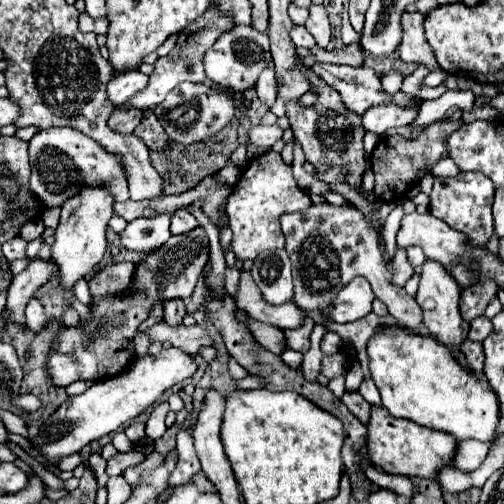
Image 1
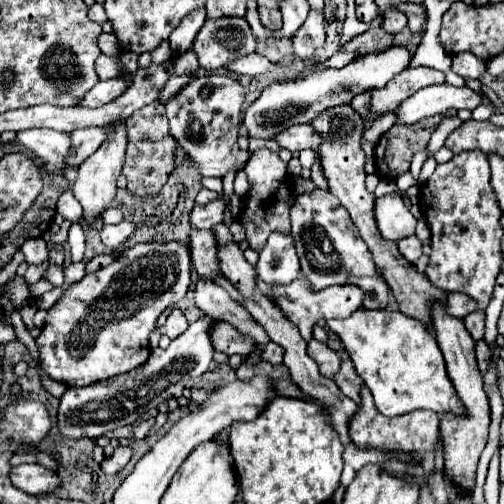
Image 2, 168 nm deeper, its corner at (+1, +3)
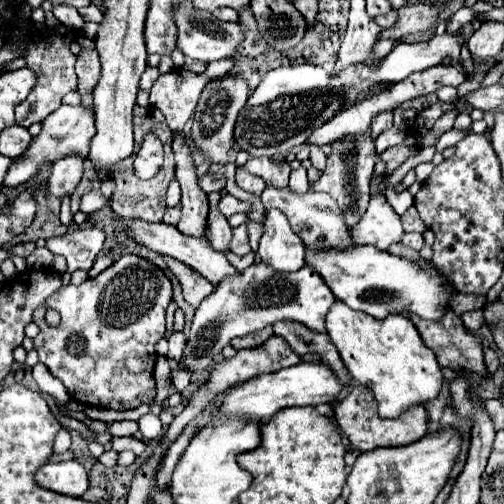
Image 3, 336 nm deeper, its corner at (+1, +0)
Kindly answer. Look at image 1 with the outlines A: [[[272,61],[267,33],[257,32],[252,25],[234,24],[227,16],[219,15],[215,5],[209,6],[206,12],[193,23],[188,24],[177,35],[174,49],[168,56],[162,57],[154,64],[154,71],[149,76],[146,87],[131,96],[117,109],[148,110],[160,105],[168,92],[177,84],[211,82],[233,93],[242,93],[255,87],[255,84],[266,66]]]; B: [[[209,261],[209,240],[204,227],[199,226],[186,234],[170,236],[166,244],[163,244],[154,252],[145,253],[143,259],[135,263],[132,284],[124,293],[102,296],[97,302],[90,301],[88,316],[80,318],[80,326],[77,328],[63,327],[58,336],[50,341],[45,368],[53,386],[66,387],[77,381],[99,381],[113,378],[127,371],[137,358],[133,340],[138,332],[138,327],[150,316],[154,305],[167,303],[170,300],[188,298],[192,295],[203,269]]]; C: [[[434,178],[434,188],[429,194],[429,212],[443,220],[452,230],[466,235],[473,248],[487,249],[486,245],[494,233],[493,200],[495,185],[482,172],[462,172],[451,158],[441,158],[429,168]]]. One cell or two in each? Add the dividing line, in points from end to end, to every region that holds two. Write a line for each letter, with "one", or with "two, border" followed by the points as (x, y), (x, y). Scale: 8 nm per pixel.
A: two, border (234, 24), (230, 29), (224, 31), (202, 56), (202, 67), (208, 81)
B: one
C: two, border (461, 171), (456, 175), (437, 175), (435, 177)

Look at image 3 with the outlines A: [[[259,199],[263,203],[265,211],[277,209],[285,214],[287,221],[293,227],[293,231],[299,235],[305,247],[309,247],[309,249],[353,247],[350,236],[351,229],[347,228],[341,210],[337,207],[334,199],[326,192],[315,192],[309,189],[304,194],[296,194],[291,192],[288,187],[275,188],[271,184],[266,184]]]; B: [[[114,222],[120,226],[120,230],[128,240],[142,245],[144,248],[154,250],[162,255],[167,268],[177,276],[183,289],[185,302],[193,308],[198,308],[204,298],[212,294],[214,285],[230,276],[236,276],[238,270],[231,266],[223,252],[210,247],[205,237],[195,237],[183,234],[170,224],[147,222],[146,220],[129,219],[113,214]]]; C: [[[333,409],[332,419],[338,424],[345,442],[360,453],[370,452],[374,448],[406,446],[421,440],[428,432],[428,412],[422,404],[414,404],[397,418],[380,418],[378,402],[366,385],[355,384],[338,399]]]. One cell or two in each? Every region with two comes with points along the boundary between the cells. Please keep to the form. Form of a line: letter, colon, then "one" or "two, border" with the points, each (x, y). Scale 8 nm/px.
A: one
B: two, border (162, 255), (170, 255), (186, 263), (213, 285)
C: one

